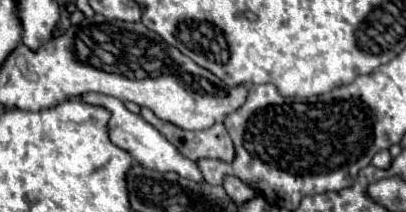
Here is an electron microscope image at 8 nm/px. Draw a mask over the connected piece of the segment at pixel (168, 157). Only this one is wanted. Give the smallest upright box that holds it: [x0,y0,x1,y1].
[78,93,204,183]

